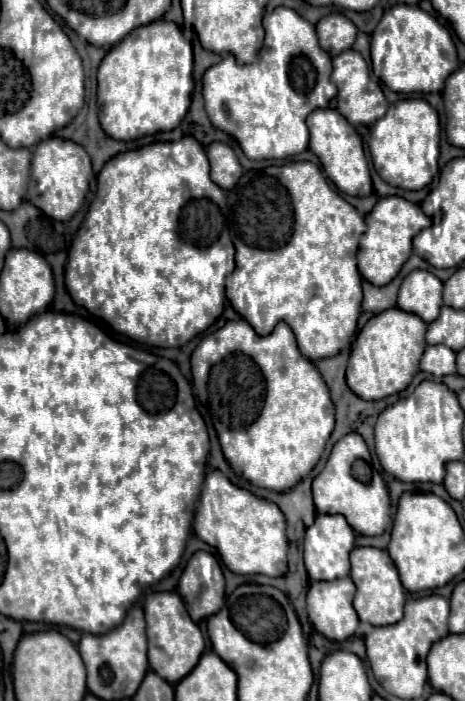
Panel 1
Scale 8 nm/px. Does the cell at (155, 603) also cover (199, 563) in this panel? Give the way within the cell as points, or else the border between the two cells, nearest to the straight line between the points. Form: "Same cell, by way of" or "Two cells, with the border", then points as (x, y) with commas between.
Two cells, with the border (176, 591), (182, 597), (182, 600), (185, 602), (186, 610), (188, 611), (190, 618), (193, 618), (193, 621), (198, 624)

